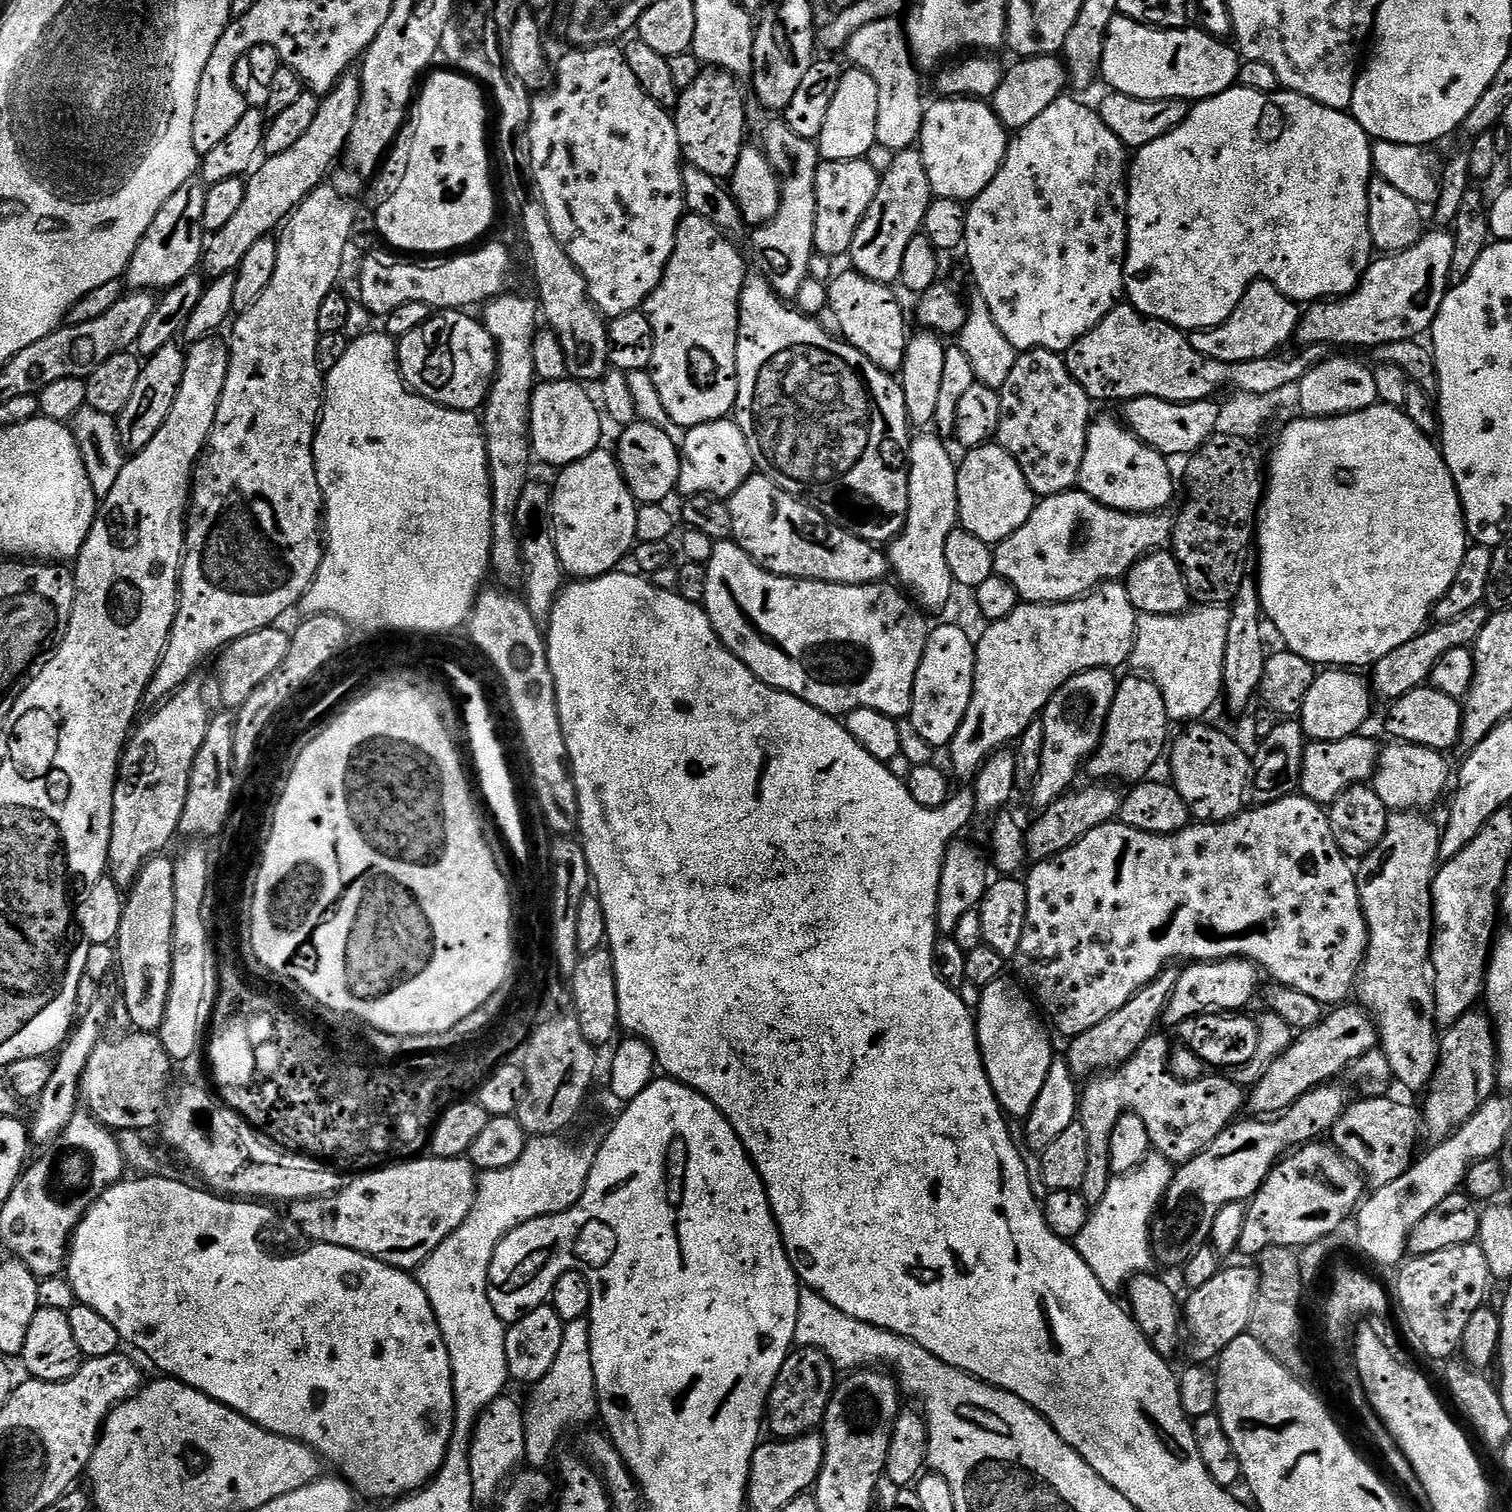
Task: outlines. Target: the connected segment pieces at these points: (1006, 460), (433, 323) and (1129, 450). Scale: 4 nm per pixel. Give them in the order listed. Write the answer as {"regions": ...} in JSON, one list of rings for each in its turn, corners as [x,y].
{"regions":[[[[982,444],[965,456],[968,457],[964,461],[959,461],[957,474],[959,523],[970,534],[982,538],[982,542],[995,546],[1024,525],[1038,500],[1026,478],[1022,478],[1018,462],[1014,462],[999,444]]],[[[440,310],[398,340],[400,375],[416,395],[443,408],[476,412],[496,378],[496,343],[479,319],[464,310]]],[[[1104,416],[1101,420],[1100,417],[1093,419],[1089,424],[1086,454],[1082,458],[1082,470],[1078,481],[1079,491],[1085,492],[1099,504],[1105,504],[1108,508],[1116,508],[1120,512],[1159,513],[1161,510],[1167,509],[1164,507],[1172,500],[1172,472],[1168,469],[1169,461],[1153,450],[1151,446],[1142,443],[1119,419],[1116,420]]]]}

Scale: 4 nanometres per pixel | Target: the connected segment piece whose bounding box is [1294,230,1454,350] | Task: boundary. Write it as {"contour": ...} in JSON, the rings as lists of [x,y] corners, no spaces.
{"contour":[[[1436,230],[1440,232],[1423,233],[1412,248],[1407,248],[1395,254],[1384,254],[1373,259],[1360,278],[1360,285],[1348,296],[1329,298],[1323,302],[1313,303],[1303,309],[1300,325],[1296,327],[1295,343],[1300,346],[1310,344],[1353,344],[1356,348],[1371,350],[1379,348],[1382,344],[1415,340],[1423,337],[1431,329],[1434,318],[1448,293],[1452,275],[1450,262],[1454,262],[1454,238],[1451,231]]]}

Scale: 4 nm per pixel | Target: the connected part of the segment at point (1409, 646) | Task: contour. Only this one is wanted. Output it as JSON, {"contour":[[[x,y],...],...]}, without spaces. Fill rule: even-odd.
{"contour":[[[1481,606],[1470,610],[1470,614],[1462,614],[1462,618],[1454,618],[1454,622],[1436,624],[1425,627],[1410,642],[1402,642],[1398,650],[1390,650],[1386,658],[1377,660],[1371,665],[1370,687],[1377,697],[1385,696],[1388,702],[1397,700],[1406,695],[1410,690],[1425,687],[1429,683],[1432,671],[1443,659],[1443,655],[1454,650],[1455,647],[1468,648],[1475,645],[1478,634],[1486,626],[1490,612],[1487,607]]]}

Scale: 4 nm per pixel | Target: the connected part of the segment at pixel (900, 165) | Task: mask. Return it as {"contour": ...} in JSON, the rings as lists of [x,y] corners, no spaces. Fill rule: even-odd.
{"contour":[[[911,147],[895,153],[890,170],[883,172],[880,177],[878,194],[874,194],[870,210],[866,210],[854,234],[850,253],[851,267],[874,282],[895,285],[902,274],[902,258],[906,258],[906,246],[910,246],[915,236],[921,235],[926,210],[933,199],[930,178],[926,178],[926,166],[919,150]]]}

